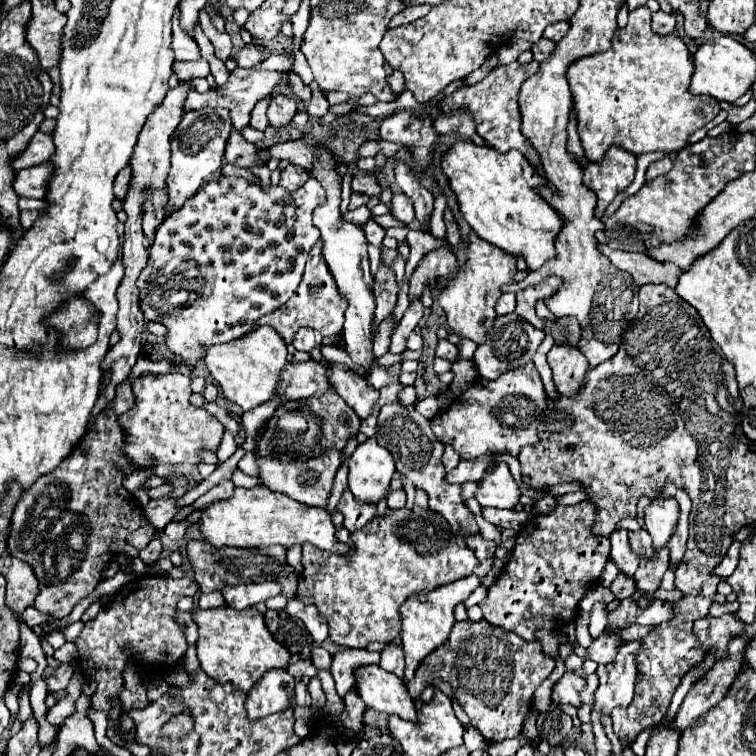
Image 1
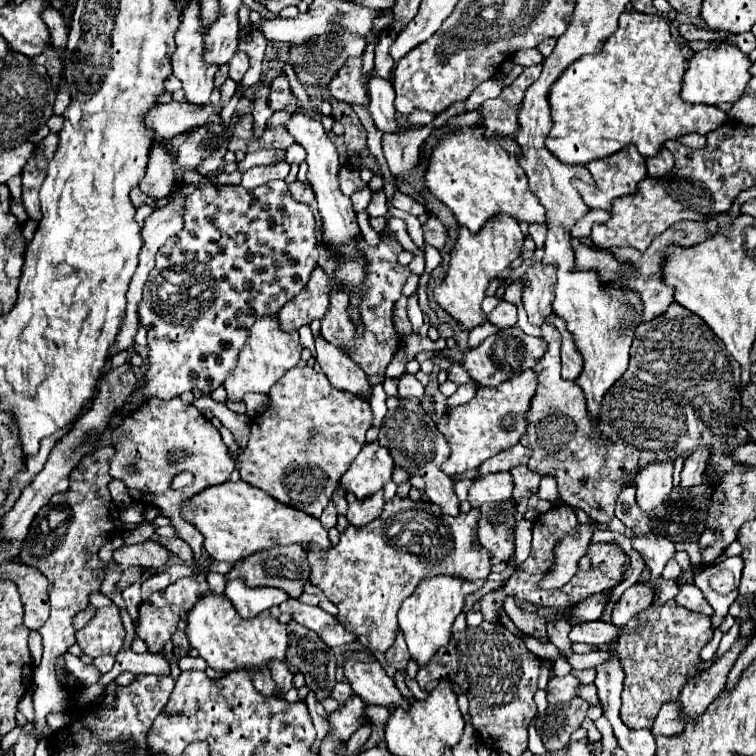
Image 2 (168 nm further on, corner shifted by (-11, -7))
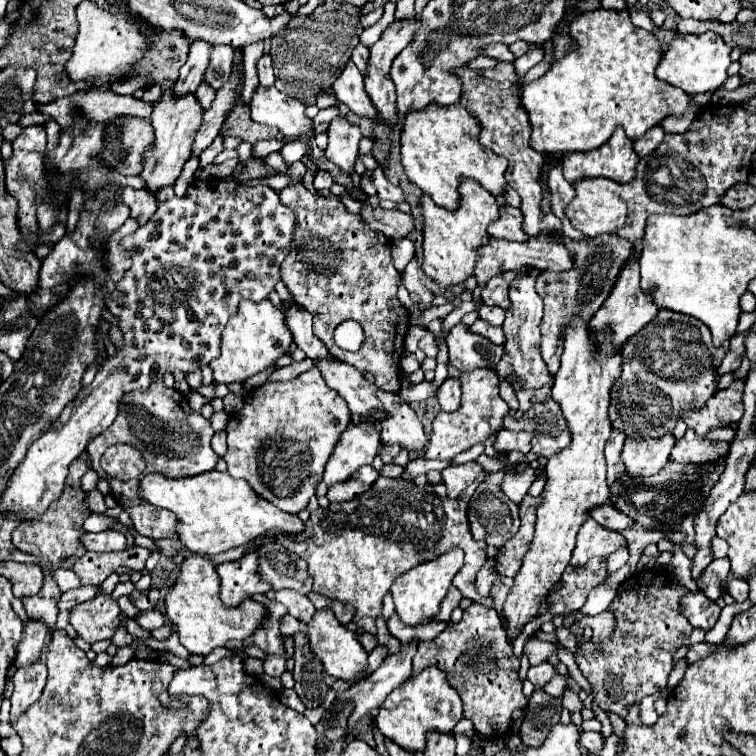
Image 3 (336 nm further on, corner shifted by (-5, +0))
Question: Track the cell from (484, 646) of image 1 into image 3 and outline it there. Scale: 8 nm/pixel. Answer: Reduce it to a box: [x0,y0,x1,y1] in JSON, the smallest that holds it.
[413,604,527,740]

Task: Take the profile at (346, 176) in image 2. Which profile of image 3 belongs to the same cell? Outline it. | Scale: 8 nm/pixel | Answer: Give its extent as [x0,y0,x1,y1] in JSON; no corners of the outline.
[313,170,333,190]

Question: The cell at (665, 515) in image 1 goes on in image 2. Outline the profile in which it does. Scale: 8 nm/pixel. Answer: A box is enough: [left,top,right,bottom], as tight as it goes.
[635,461,673,511]

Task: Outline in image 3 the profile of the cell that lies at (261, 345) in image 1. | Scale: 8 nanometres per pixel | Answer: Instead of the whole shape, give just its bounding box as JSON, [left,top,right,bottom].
[209,300,293,384]

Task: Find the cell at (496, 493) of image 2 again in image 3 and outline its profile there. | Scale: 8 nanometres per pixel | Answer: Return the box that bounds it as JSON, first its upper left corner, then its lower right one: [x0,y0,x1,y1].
[443,462,483,498]

